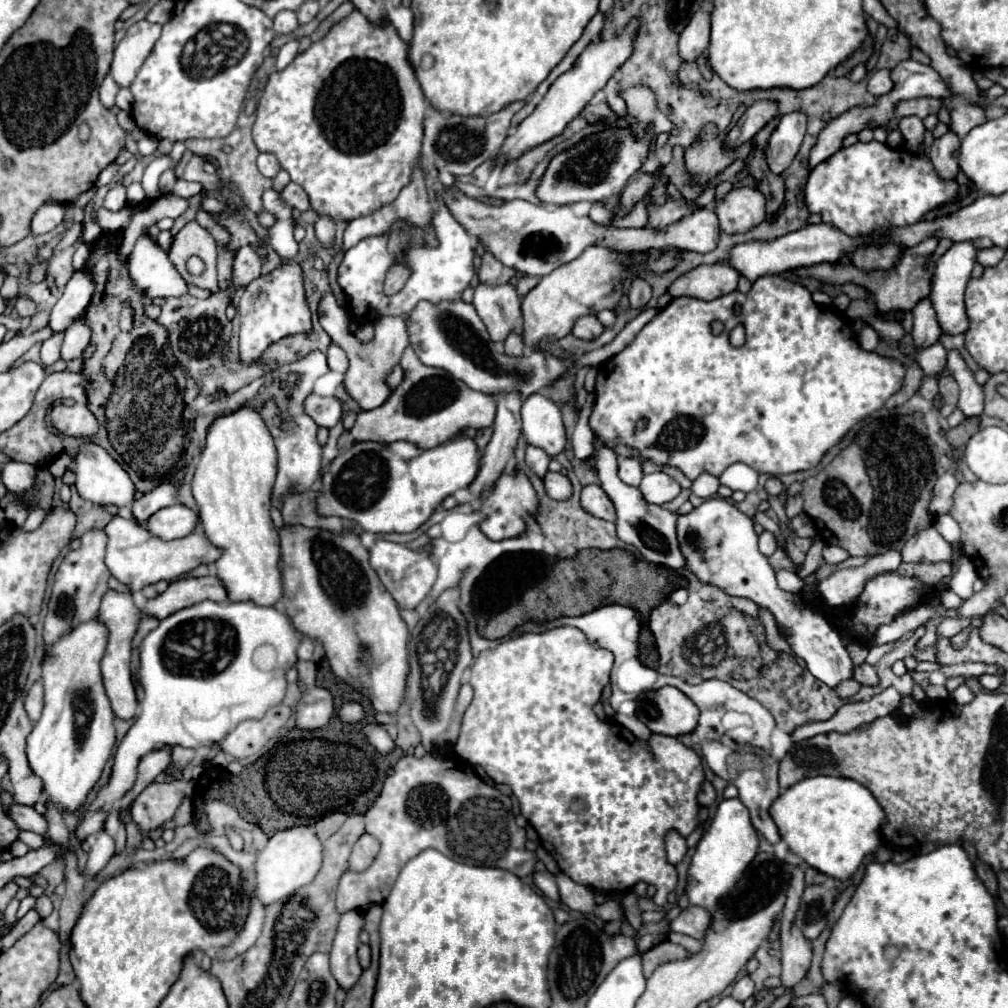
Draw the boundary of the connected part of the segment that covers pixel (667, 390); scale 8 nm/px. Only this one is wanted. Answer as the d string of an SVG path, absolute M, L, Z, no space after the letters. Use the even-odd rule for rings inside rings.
M763 276L759 278L753 288L747 294L741 294L739 290L715 298L711 302L703 302L697 298L673 298L663 310L659 310L659 314L635 336L635 340L623 348L619 354L615 354L613 358L609 358L607 362L603 362L599 366L599 374L597 374L597 382L595 382L595 406L593 412L589 416L589 426L591 432L597 438L603 438L603 442L607 442L607 446L611 446L611 450L619 444L625 444L631 450L637 450L637 460L641 464L645 464L647 460L655 462L657 466L675 466L679 468L689 480L695 480L701 472L709 472L713 476L721 476L723 470L735 462L743 462L747 466L751 466L753 470L757 470L759 474L789 474L789 472L797 472L797 470L809 470L813 466L817 466L823 458L823 454L835 446L849 430L853 424L857 424L859 420L867 418L871 412L883 408L883 404L887 402L889 396L893 396L901 384L903 384L903 376L905 376L905 368L889 358L877 356L875 352L865 352L861 350L861 346L855 342L853 338L853 330L839 320L839 316L835 316L833 312L827 312L825 308L819 308L813 300L807 288L803 288L801 284L793 284L785 278L779 276ZM733 304L741 304L743 312L741 316L733 314ZM713 320L721 320L725 324L725 330L719 336L711 334L711 322ZM737 324L745 326L747 332L747 342L741 348L733 348L729 344L729 332L737 326ZM645 420L645 428L637 428L637 422Z

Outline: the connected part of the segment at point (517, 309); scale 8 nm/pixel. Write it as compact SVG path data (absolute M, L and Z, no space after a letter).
M479 284L475 288L473 306L481 316L483 324L493 342L505 340L509 332L521 332L521 300L511 284L489 288Z

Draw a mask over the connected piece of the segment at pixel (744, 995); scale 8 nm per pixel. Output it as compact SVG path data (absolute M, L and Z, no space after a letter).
M743 976L735 986L733 986L733 998L737 998L737 1000L741 1000L741 1002L745 1002L747 998L751 998L753 996L753 992L755 992L755 982L749 978L749 976Z

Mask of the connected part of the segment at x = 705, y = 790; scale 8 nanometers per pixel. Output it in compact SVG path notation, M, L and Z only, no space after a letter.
M705 782L703 788L701 788L701 792L699 792L699 796L697 796L699 804L701 806L711 806L711 804L715 804L715 798L717 798L717 794L715 794L713 784L711 782Z

